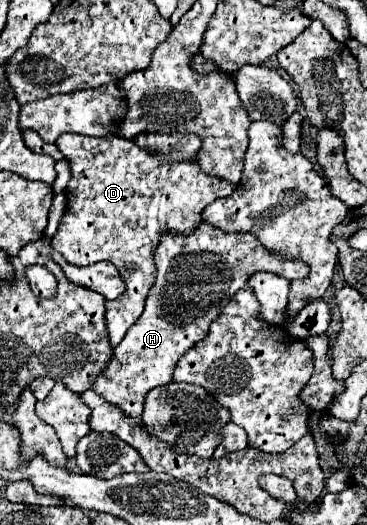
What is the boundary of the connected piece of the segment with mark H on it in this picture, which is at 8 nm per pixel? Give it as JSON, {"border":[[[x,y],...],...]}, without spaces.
{"border":[[[205,222],[189,234],[163,232],[155,250],[155,266],[157,274],[145,298],[143,314],[113,350],[107,368],[91,384],[99,396],[119,406],[135,422],[141,422],[147,392],[173,380],[179,358],[207,336],[211,322],[253,272],[273,272],[287,280],[307,276],[303,262],[267,252],[253,234],[227,234]]]}

